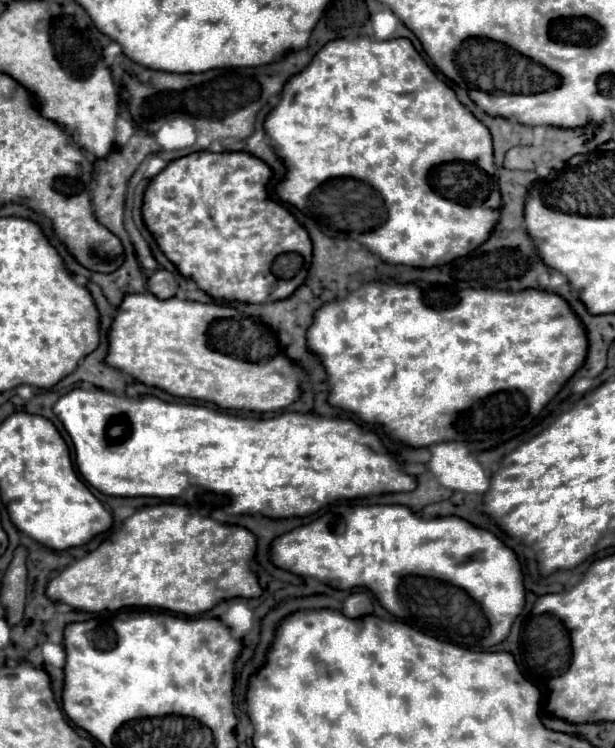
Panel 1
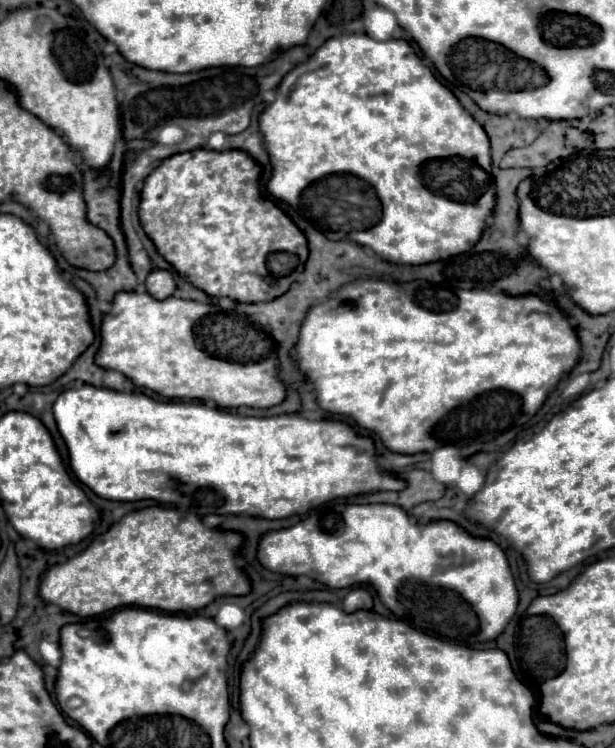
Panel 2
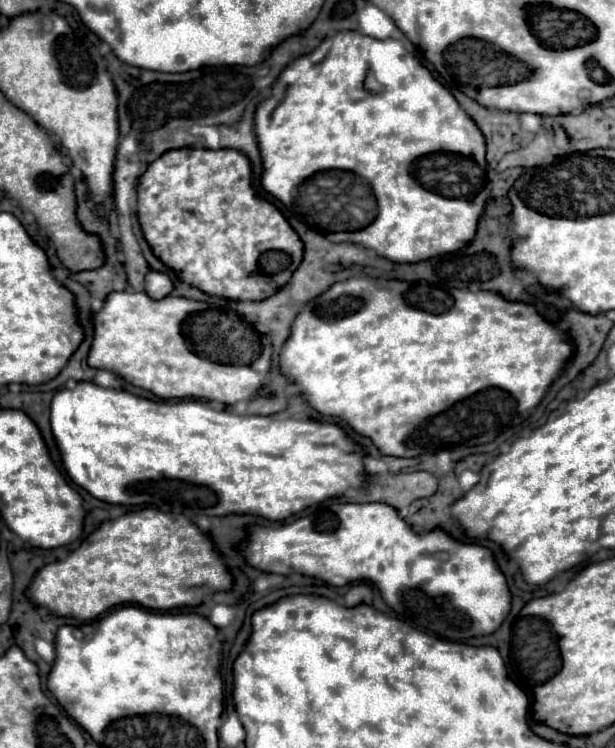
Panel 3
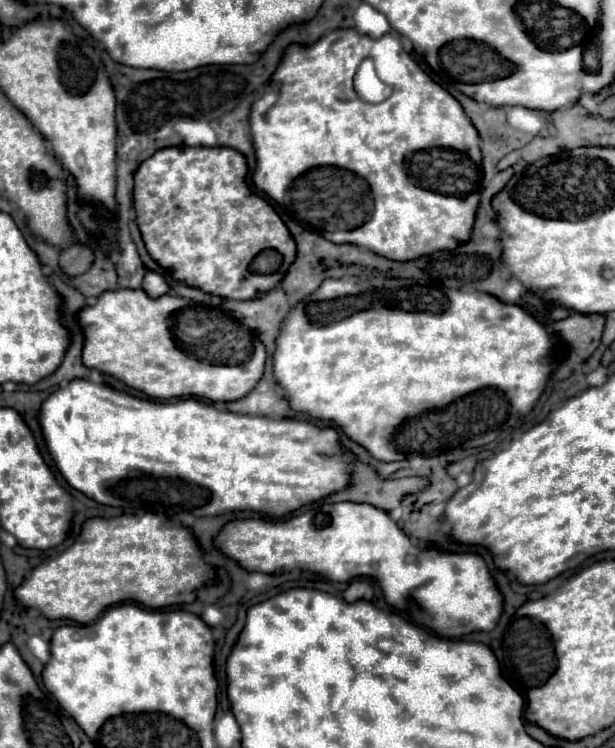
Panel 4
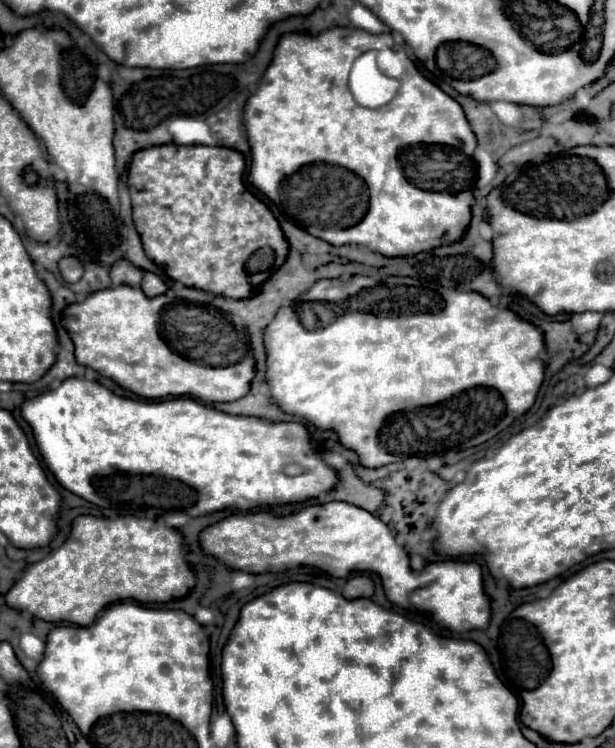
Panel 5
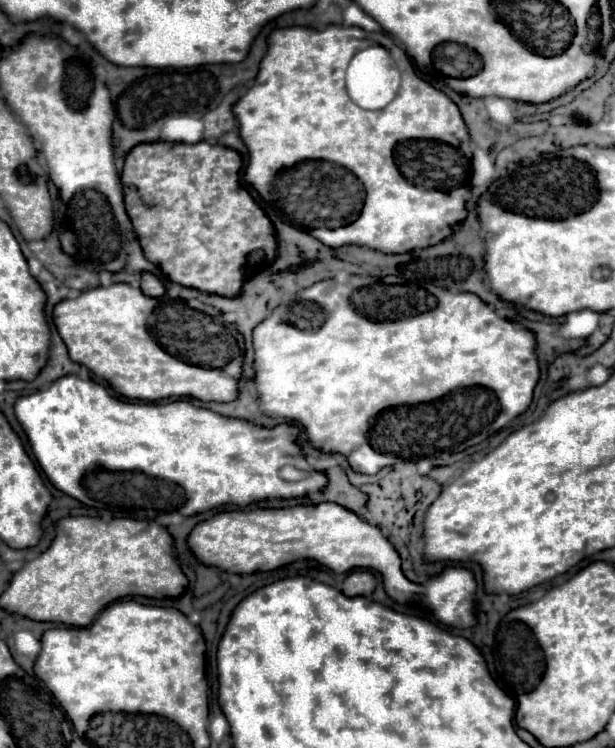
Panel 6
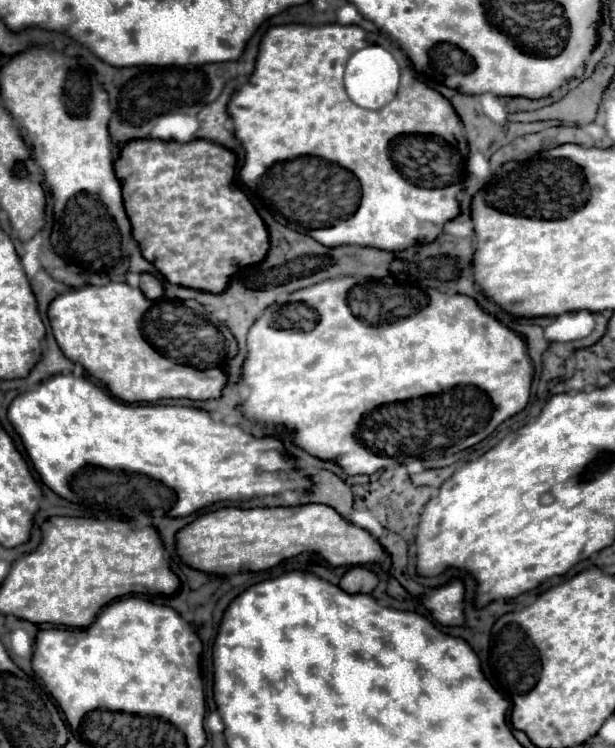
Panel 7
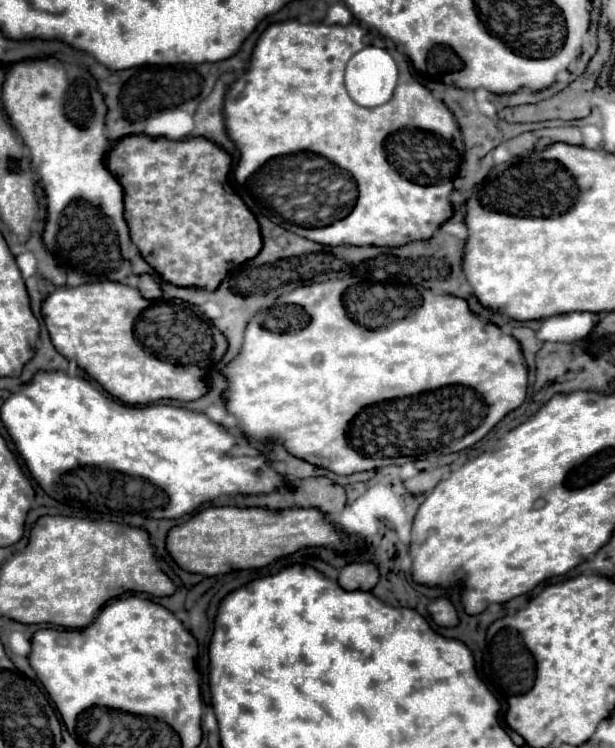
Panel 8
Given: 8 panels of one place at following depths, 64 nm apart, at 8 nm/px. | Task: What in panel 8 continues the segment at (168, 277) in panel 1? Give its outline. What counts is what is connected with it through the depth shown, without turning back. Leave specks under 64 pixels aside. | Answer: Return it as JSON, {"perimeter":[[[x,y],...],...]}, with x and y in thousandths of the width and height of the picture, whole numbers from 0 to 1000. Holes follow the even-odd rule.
{"perimeter":[[[231,366],[224,372],[228,372],[224,374],[224,388],[237,401],[257,401],[263,396],[263,385],[260,385],[260,380],[257,380],[257,374],[250,369]]]}

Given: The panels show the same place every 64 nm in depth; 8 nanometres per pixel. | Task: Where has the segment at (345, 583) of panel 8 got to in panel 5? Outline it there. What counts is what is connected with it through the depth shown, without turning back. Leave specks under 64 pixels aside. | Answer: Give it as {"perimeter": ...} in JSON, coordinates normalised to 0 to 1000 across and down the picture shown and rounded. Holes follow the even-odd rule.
{"perimeter":[[[582,767],[566,773],[566,778],[556,786],[559,799],[602,799],[608,794],[608,778],[595,767]]]}

